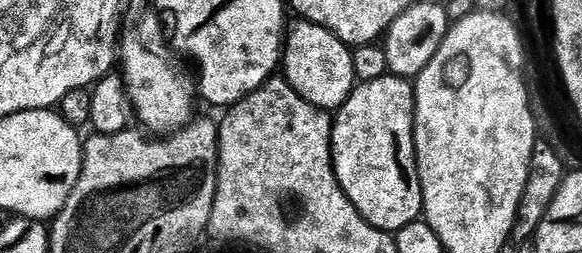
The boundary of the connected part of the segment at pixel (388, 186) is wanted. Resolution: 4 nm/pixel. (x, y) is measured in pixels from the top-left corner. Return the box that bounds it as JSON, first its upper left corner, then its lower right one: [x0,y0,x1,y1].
[332,74,424,234]

